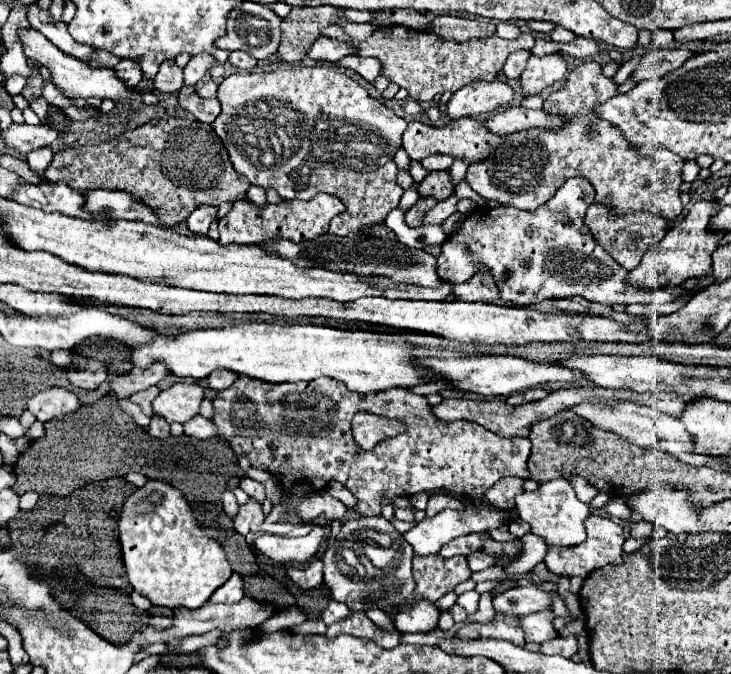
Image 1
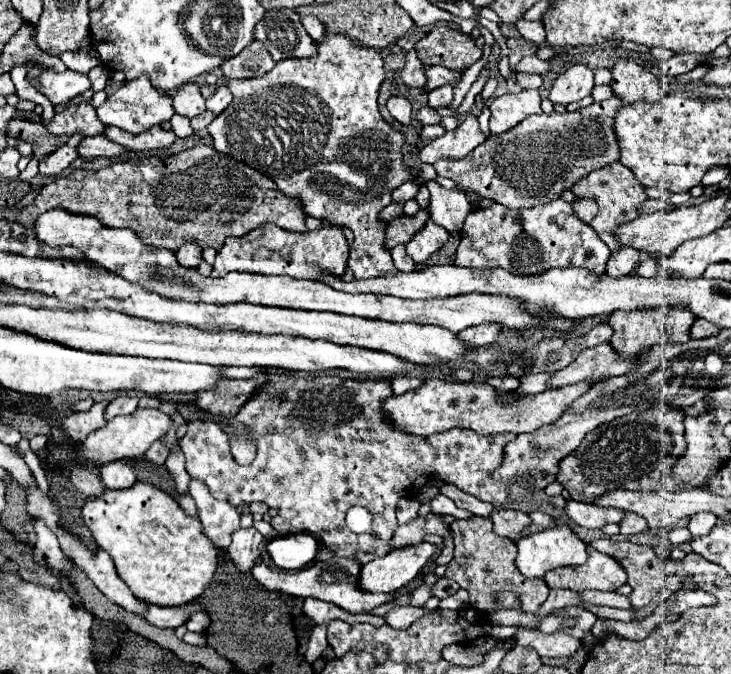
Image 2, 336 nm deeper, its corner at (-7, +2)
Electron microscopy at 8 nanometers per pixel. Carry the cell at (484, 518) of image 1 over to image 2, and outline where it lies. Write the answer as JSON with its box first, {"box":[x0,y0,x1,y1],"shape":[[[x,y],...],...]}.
{"box":[358,543,434,593],"shape":[[[432,543],[412,549],[394,549],[386,557],[372,559],[360,569],[358,587],[366,593],[392,593],[410,583],[434,553]]]}

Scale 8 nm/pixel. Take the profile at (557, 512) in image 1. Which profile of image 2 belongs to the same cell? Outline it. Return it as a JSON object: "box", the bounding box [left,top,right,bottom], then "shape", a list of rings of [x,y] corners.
{"box":[516,523,588,579],"shape":[[[558,523],[554,529],[546,529],[546,531],[522,537],[516,545],[518,545],[516,567],[528,579],[544,577],[546,571],[552,571],[552,569],[558,569],[558,567],[576,567],[576,565],[582,565],[586,561],[586,557],[588,557],[586,543],[580,541],[572,533],[572,529],[568,525],[564,525],[564,523]]]}

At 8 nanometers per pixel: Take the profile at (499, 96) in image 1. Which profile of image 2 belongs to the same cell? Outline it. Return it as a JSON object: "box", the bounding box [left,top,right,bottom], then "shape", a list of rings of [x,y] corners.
{"box":[418,115,486,165],"shape":[[[468,115],[454,131],[448,131],[446,135],[422,147],[418,157],[422,163],[430,163],[430,165],[438,159],[464,159],[484,141],[486,137],[480,131],[478,119],[474,115]]]}

